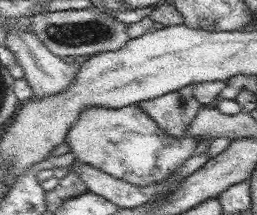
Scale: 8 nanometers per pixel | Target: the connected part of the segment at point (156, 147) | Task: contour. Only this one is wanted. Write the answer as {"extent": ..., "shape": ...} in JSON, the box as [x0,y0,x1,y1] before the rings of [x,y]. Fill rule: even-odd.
{"extent":[65,104,198,187],"shape":[[[136,104],[122,109],[104,106],[82,108],[65,140],[77,161],[141,187],[172,176],[195,153],[198,144],[198,140],[190,135],[168,135]]]}

